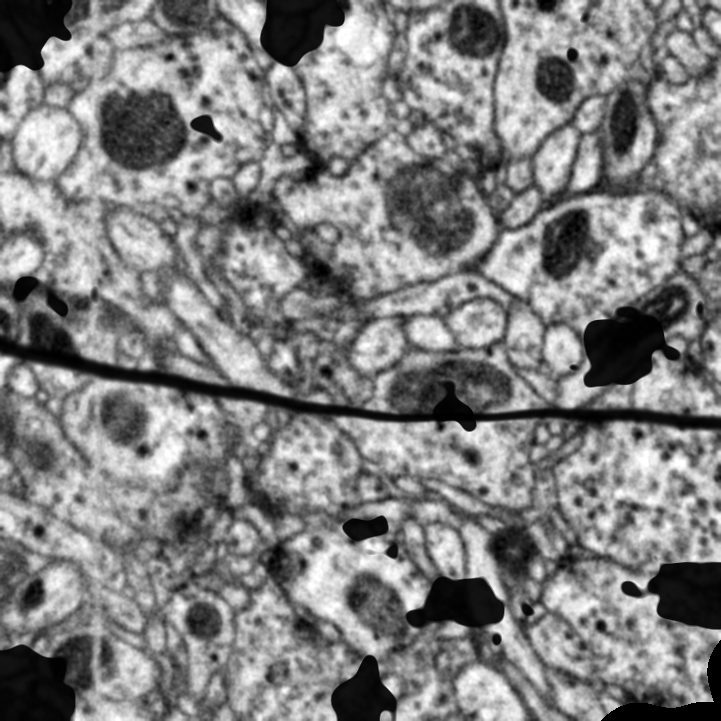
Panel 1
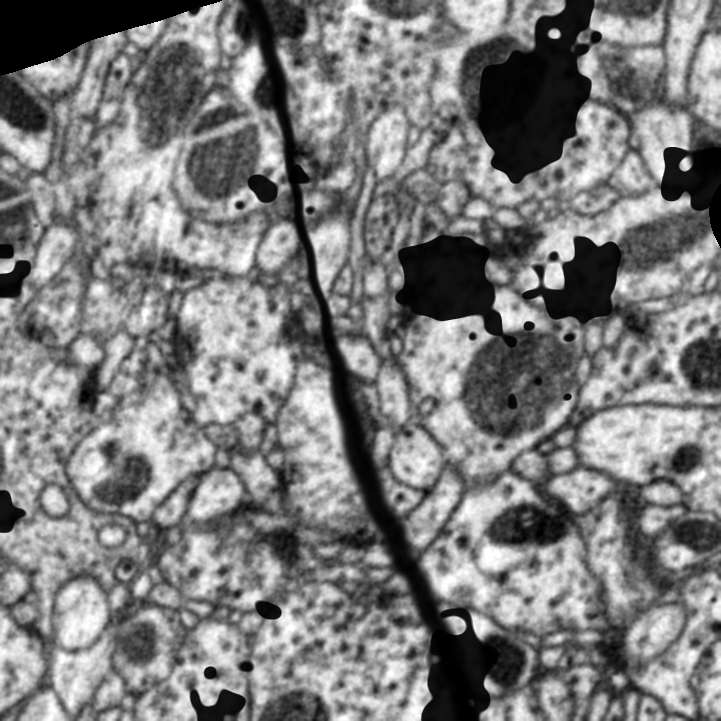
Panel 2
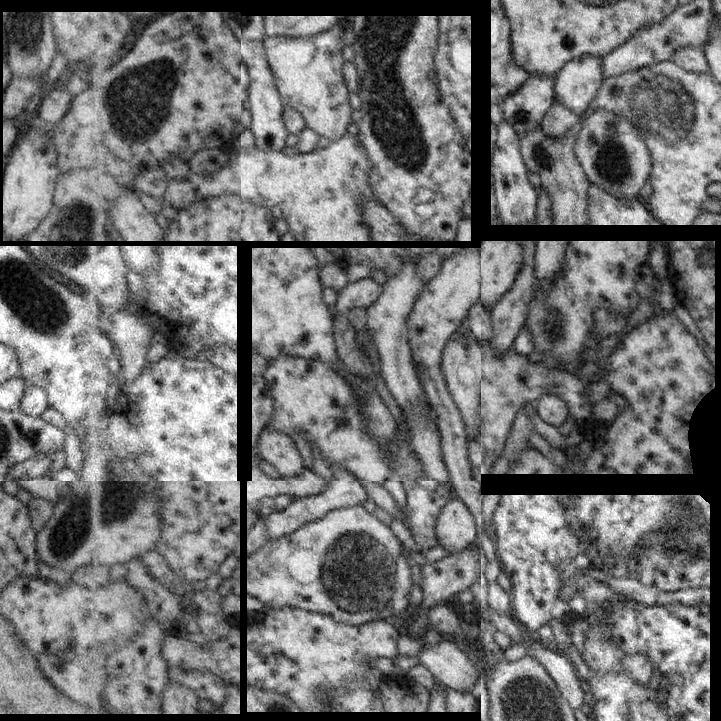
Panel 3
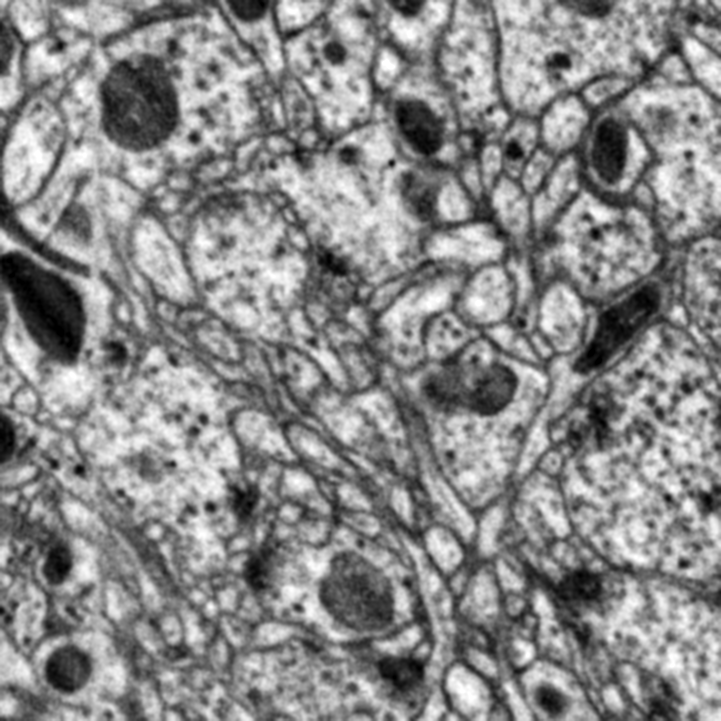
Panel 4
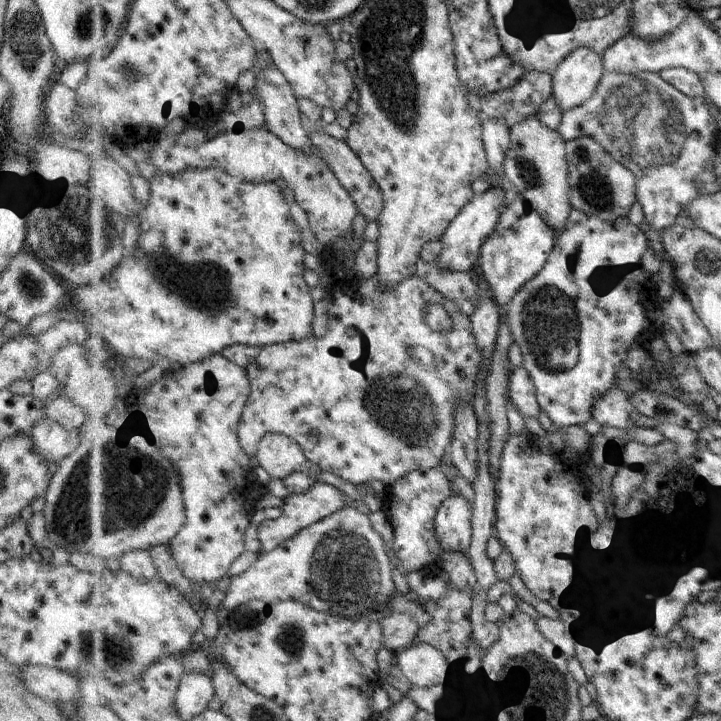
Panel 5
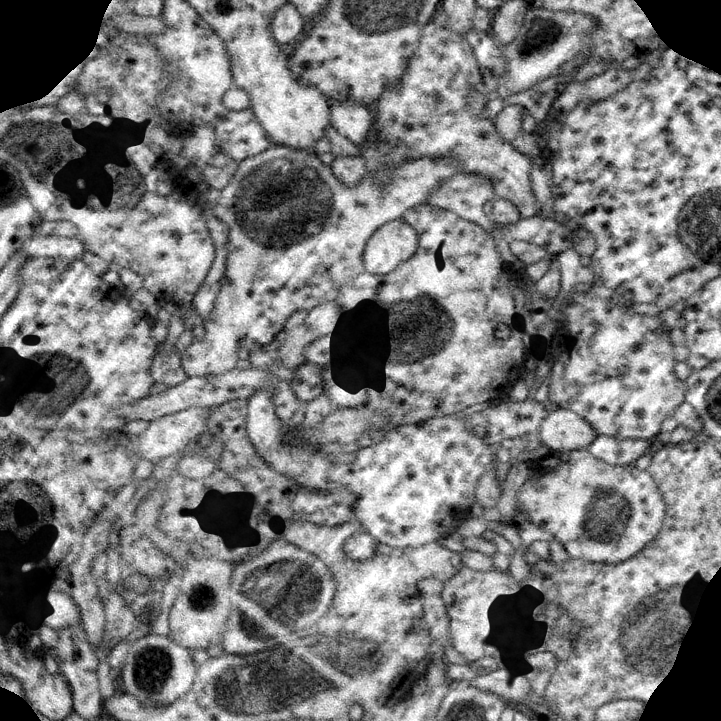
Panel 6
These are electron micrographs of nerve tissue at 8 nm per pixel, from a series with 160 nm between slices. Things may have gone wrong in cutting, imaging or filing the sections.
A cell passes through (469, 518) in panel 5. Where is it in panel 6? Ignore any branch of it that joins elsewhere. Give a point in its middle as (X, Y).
(565, 429)

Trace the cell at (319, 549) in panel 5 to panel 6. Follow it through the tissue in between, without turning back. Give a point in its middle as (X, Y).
(600, 512)

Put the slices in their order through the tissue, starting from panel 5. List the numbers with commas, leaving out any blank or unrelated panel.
5, 3, 4, 1, 2, 6

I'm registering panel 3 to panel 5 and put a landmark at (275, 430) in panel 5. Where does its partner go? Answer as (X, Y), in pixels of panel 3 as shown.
(286, 437)

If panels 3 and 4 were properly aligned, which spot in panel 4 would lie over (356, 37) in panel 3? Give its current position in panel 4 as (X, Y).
(367, 21)

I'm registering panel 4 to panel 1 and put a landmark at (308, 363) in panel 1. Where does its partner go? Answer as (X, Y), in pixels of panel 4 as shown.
(309, 351)

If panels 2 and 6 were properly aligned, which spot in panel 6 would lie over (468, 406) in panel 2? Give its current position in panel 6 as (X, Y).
(321, 229)

